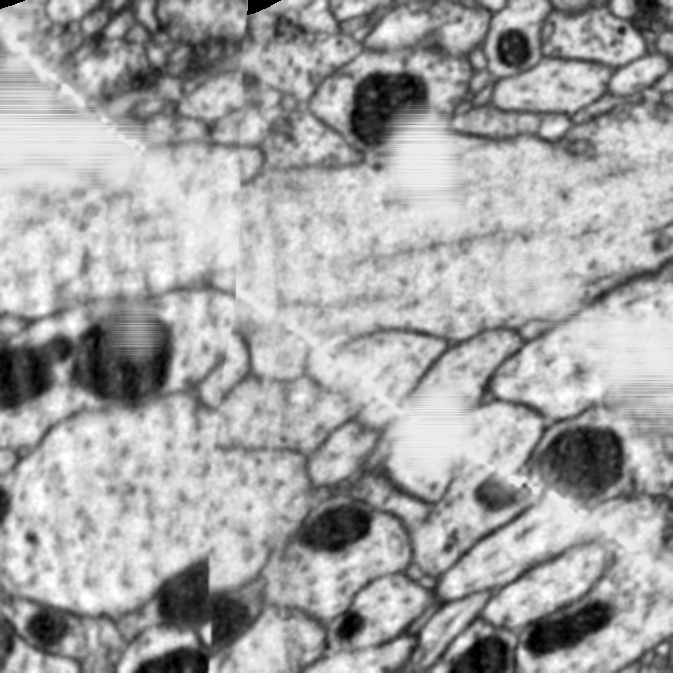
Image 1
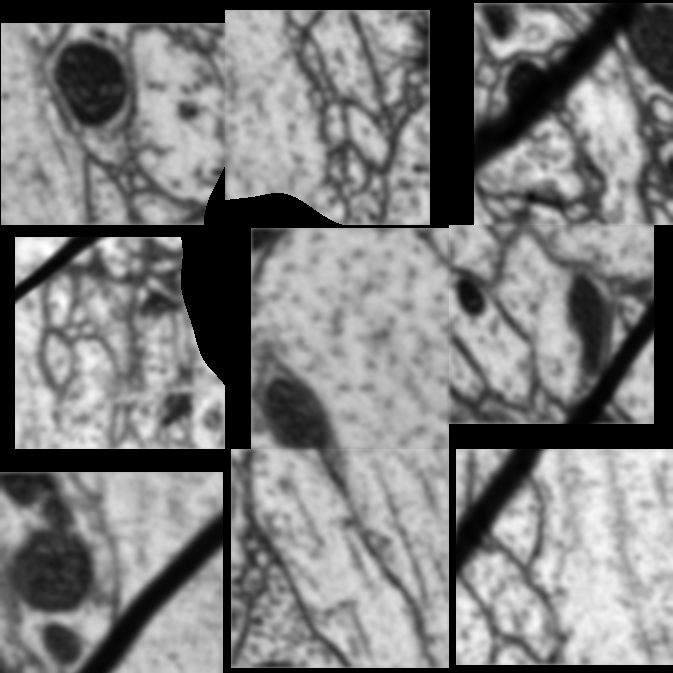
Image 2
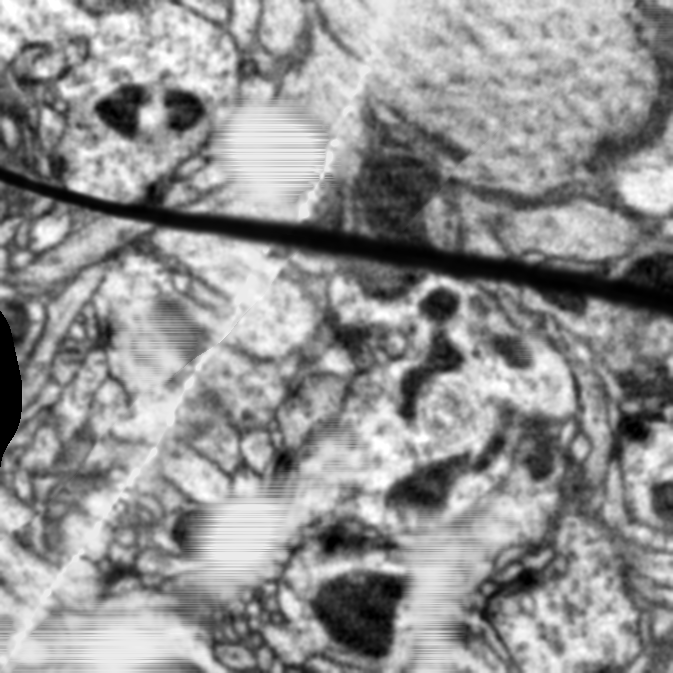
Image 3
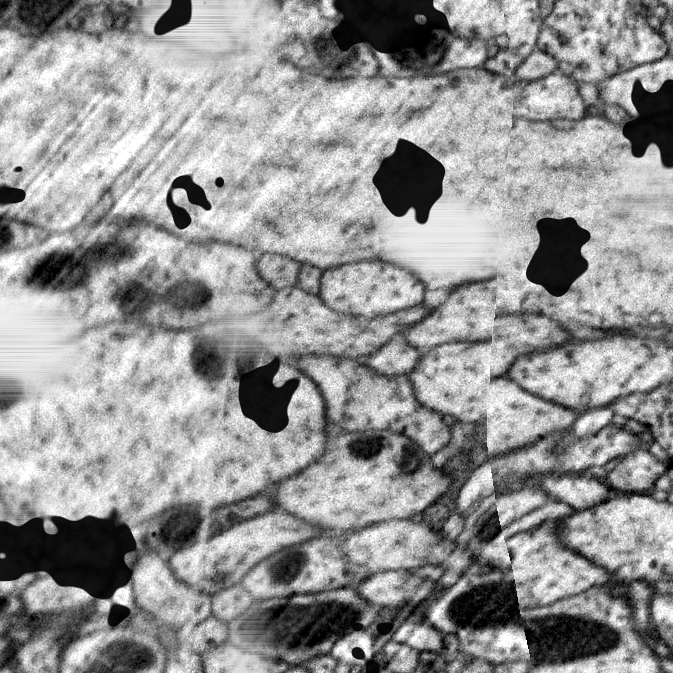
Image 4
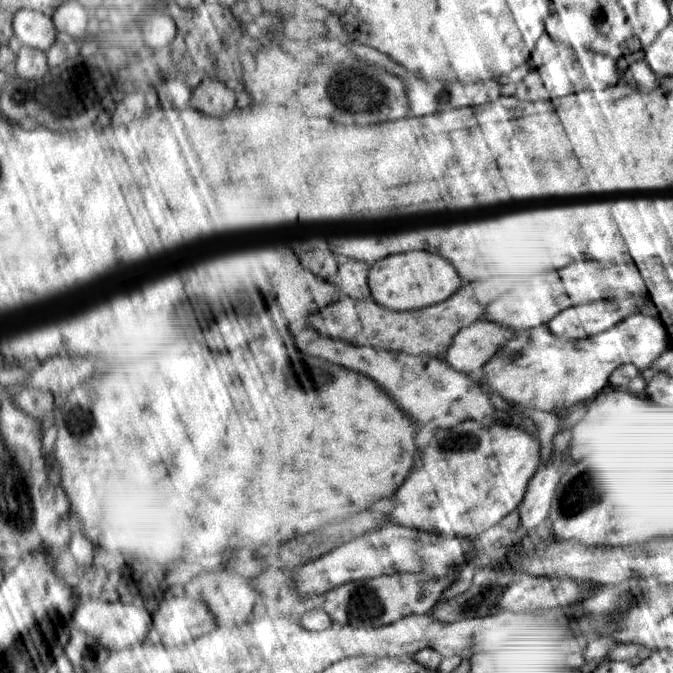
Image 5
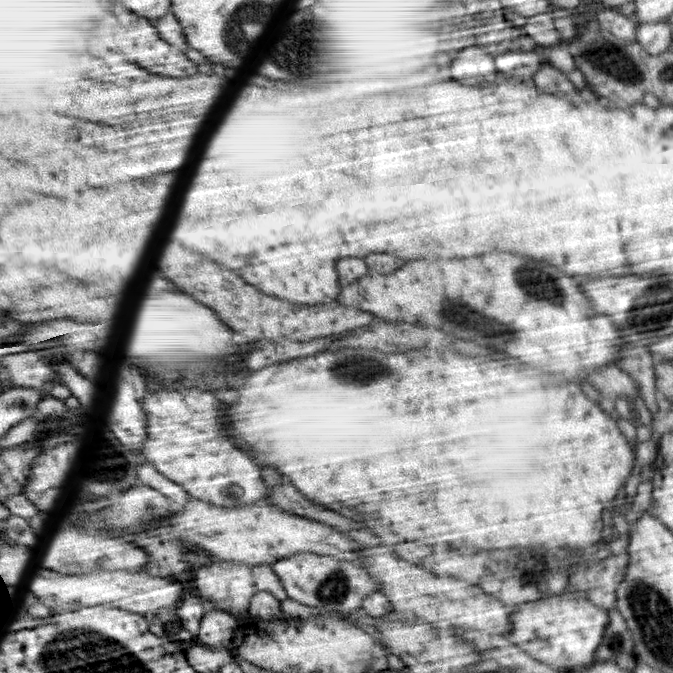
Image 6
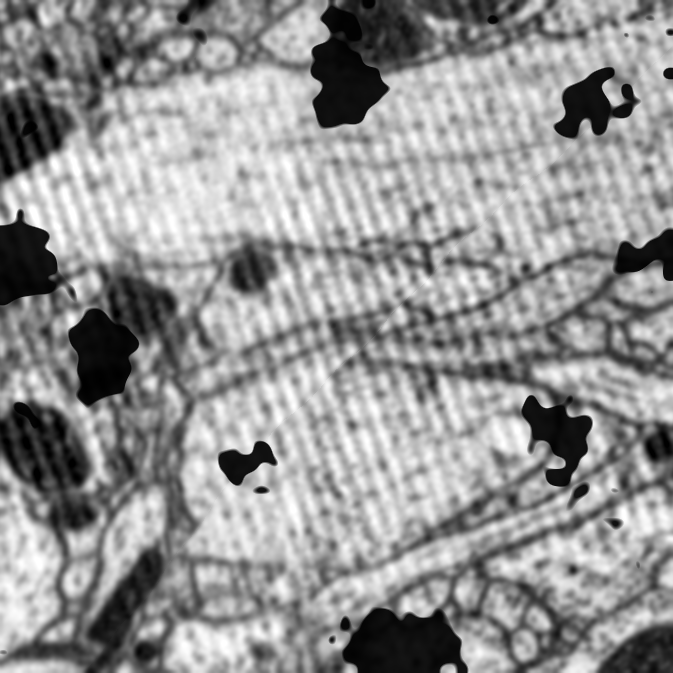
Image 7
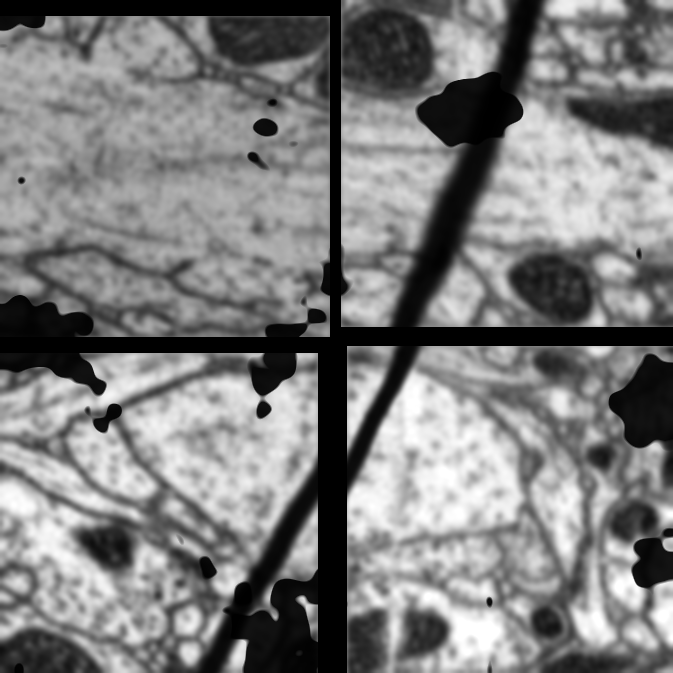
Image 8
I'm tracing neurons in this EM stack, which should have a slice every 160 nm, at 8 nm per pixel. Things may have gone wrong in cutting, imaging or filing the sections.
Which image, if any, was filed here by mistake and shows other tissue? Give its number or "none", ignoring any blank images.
3

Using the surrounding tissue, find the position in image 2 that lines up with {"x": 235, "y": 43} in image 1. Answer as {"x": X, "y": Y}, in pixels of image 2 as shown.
{"x": 133, "y": 368}

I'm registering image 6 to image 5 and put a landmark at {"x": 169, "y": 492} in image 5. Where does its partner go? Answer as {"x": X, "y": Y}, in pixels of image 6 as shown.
{"x": 547, "y": 497}

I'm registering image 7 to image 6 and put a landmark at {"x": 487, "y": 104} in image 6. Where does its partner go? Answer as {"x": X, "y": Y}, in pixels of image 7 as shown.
{"x": 212, "y": 86}

